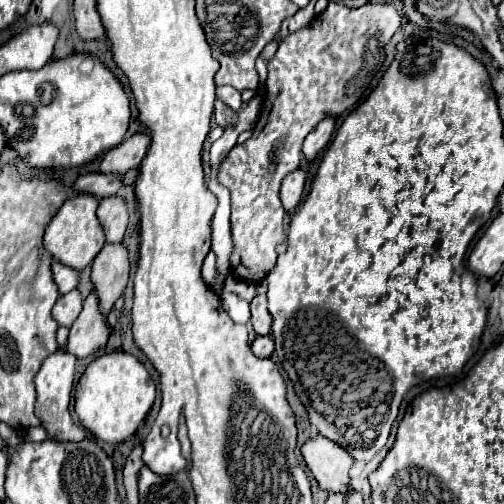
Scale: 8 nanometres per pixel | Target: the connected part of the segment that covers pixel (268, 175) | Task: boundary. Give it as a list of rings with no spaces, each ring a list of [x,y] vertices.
[[[329,3],[327,9],[321,15],[317,15],[309,27],[287,35],[279,43],[275,57],[267,63],[269,69],[267,93],[263,99],[261,117],[253,127],[253,135],[245,143],[237,143],[219,165],[219,183],[231,191],[231,239],[233,239],[231,273],[233,275],[249,283],[259,283],[275,267],[275,259],[277,259],[275,247],[285,241],[285,233],[283,233],[285,211],[281,209],[281,201],[279,201],[279,187],[283,177],[299,167],[301,145],[321,119],[337,117],[343,111],[353,109],[365,97],[373,81],[373,75],[381,69],[385,61],[385,45],[391,41],[401,21],[403,19],[393,5],[367,3],[359,9],[349,9],[345,5]]]

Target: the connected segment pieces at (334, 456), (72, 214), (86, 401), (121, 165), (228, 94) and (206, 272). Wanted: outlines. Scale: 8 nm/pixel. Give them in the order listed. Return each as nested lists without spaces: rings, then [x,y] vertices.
[[[319,435],[301,447],[301,455],[323,491],[349,491],[349,469],[353,465],[353,457],[343,447]]]
[[[75,193],[61,205],[61,209],[53,215],[53,219],[45,229],[45,249],[49,249],[53,259],[79,271],[91,265],[95,255],[105,245],[105,235],[95,215],[97,207],[99,207],[99,199],[89,193]]]
[[[111,351],[95,357],[75,387],[75,413],[83,427],[107,443],[123,443],[147,417],[157,387],[143,363],[125,351]]]
[[[135,133],[127,141],[119,143],[115,149],[107,151],[107,155],[101,161],[103,173],[125,173],[131,167],[139,167],[147,149],[149,149],[151,137],[145,133]]]
[[[223,85],[223,87],[217,87],[217,99],[221,99],[227,107],[231,107],[233,111],[239,111],[241,109],[241,93],[229,85]]]
[[[211,251],[211,253],[205,257],[205,263],[203,263],[203,281],[211,287],[215,279],[217,279],[217,257],[215,257],[215,253]]]

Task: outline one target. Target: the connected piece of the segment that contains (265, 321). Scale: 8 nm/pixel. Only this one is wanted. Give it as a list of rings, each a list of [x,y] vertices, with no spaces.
[[[257,295],[251,301],[251,323],[257,335],[269,335],[271,333],[271,325],[273,325],[273,317],[267,309],[267,297],[265,295]]]

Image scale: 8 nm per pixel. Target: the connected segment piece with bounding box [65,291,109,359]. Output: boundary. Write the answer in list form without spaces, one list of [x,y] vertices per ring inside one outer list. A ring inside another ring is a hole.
[[[93,291],[85,299],[81,315],[75,319],[75,323],[69,329],[69,341],[65,349],[73,353],[77,359],[85,359],[91,353],[95,353],[99,347],[103,347],[107,339],[109,339],[107,317],[101,313],[97,293]]]

